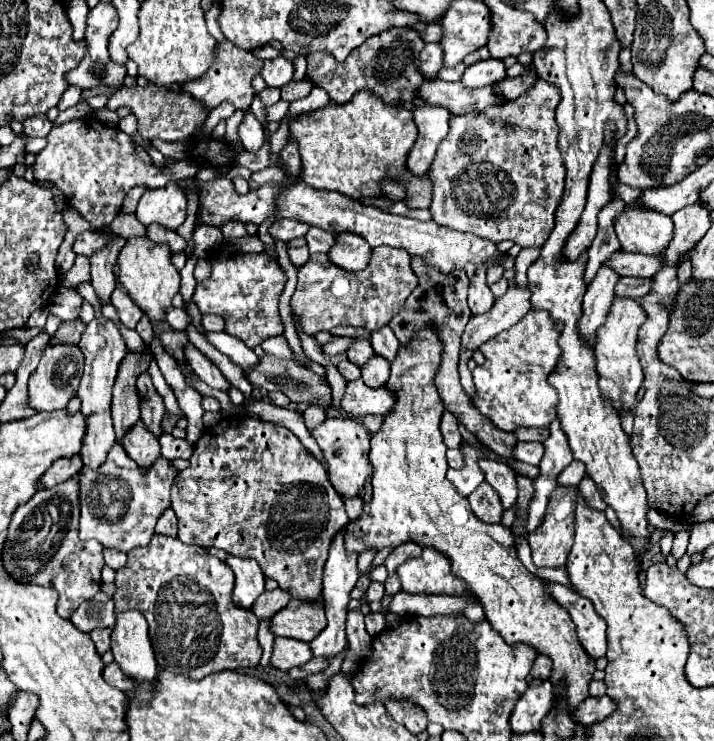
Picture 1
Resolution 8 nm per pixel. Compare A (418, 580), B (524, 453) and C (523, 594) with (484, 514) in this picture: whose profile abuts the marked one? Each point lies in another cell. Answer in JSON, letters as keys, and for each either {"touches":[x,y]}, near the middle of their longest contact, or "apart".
{"A":"apart","B":"apart","C":{"touches":[477,517]}}

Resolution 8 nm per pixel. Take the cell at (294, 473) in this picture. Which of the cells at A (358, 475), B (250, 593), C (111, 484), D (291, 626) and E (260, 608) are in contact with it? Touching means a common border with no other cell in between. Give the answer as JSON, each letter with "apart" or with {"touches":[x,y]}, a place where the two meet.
{"A":{"touches":[331,484]},"B":{"touches":[250,558]},"C":{"touches":[170,489]},"D":{"touches":[305,600]},"E":{"touches":[286,591]}}

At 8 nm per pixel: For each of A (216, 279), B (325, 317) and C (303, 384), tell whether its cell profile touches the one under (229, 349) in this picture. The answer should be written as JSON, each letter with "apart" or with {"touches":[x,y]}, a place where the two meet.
{"A":{"touches":[239,339]},"B":"apart","C":{"touches":[251,365]}}

